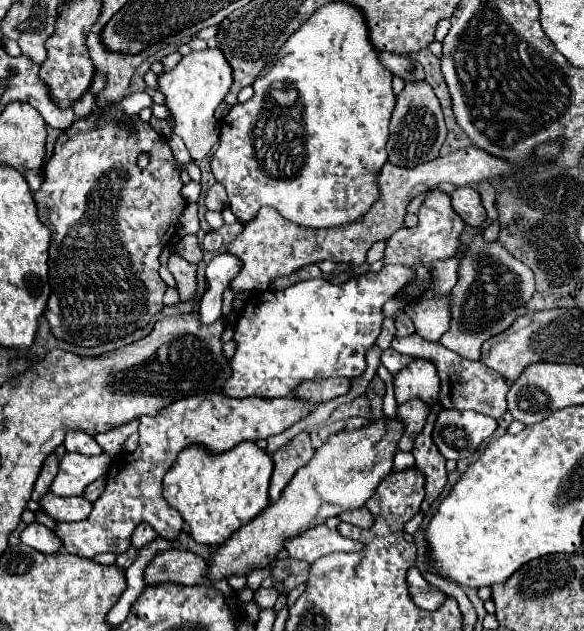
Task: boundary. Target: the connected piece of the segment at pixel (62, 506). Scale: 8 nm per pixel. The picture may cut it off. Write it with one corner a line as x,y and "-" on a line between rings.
47,493
41,499
41,509
55,521
81,521
89,515
91,503
83,497
61,499
53,493

